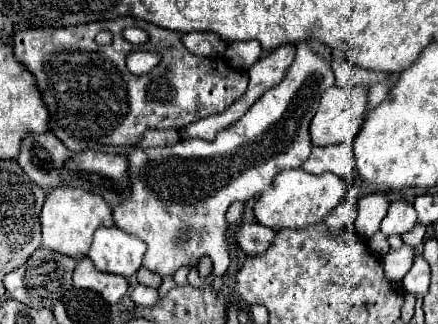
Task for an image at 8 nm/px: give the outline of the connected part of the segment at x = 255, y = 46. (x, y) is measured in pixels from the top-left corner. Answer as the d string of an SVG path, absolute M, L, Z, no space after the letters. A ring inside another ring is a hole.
M255 39L229 43L229 47L225 51L225 59L235 69L249 69L259 57L261 57L261 45Z

